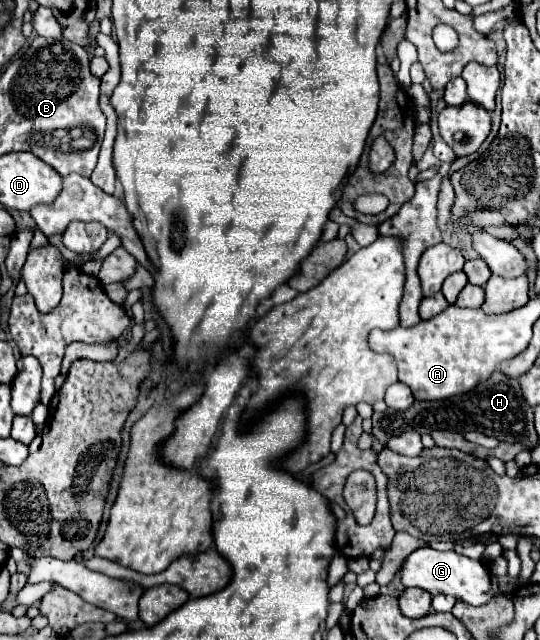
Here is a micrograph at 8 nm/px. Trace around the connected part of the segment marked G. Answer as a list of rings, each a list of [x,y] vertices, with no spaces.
[[[421,547],[407,557],[401,569],[401,581],[405,587],[421,587],[431,595],[451,595],[469,605],[485,605],[505,595],[499,591],[497,577],[481,561],[457,555],[455,551],[435,551],[431,547]]]

